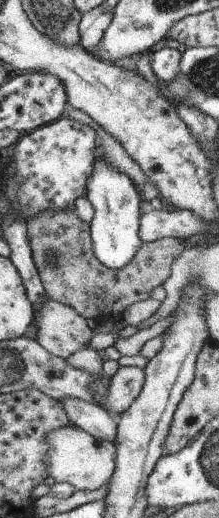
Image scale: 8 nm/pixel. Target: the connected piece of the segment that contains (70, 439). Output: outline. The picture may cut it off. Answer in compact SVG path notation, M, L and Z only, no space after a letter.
M72 424L51 431L45 437L45 443L49 443L45 463L49 459L49 475L56 482L70 483L76 490L97 491L111 481L110 477L115 471L116 457L116 449L111 441L95 439L93 435L89 435L83 429Z

